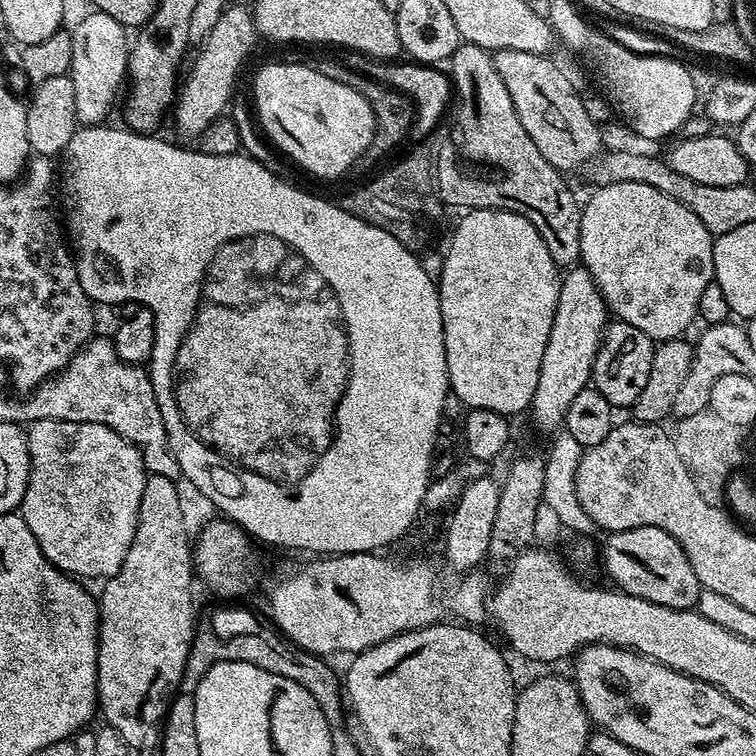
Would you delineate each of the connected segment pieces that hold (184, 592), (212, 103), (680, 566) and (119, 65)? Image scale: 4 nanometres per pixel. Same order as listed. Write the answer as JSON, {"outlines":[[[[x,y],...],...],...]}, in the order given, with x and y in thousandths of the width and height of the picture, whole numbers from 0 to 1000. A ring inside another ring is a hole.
{"outlines":[[[[197,628],[190,636],[190,647],[188,648],[188,669],[183,669],[183,696],[177,701],[177,717],[172,717],[172,728],[167,728],[167,738],[161,743],[161,754],[156,754],[156,759],[143,763],[142,767],[136,769],[135,778],[138,778],[138,784],[131,784],[130,788],[130,803],[132,807],[132,828],[130,832],[130,851],[127,854],[127,925],[130,927],[130,942],[131,946],[138,946],[136,956],[142,962],[149,963],[151,967],[159,972],[159,975],[165,979],[172,988],[175,988],[176,996],[185,997],[185,995],[201,995],[208,993],[209,985],[212,983],[212,971],[214,967],[214,959],[217,956],[217,950],[222,939],[222,933],[228,930],[230,922],[234,919],[235,911],[238,909],[238,898],[241,897],[241,886],[246,881],[246,865],[251,860],[254,853],[254,837],[262,824],[261,816],[254,816],[254,767],[257,769],[257,720],[251,713],[251,704],[249,709],[249,693],[243,689],[243,667],[238,663],[238,646],[237,639],[233,635],[226,635],[218,630],[202,630]]],[[[303,4],[288,24],[288,29],[278,40],[278,45],[267,56],[265,70],[254,87],[249,102],[242,102],[241,115],[230,135],[230,153],[233,148],[233,169],[243,180],[263,183],[283,161],[283,156],[298,152],[307,120],[312,116],[312,99],[323,85],[323,78],[333,69],[333,62],[341,54],[339,30],[333,28],[333,11],[321,11],[317,5]]],[[[844,696],[839,701],[823,701],[808,705],[803,710],[804,716],[796,725],[796,741],[799,735],[799,751],[804,755],[804,762],[811,767],[813,776],[831,788],[843,788],[854,796],[865,796],[870,802],[890,804],[898,810],[907,810],[919,806],[926,796],[929,782],[923,770],[923,759],[918,759],[918,749],[913,749],[913,738],[902,728],[899,718],[881,701],[870,696]]],[[[118,15],[118,21],[111,21],[101,33],[93,37],[98,67],[93,75],[93,93],[89,101],[97,106],[98,111],[98,146],[102,160],[111,167],[132,167],[148,148],[148,135],[159,119],[159,110],[165,110],[169,99],[169,66],[172,62],[171,38],[161,34],[161,29],[155,29],[152,24],[146,24],[146,19]]]]}

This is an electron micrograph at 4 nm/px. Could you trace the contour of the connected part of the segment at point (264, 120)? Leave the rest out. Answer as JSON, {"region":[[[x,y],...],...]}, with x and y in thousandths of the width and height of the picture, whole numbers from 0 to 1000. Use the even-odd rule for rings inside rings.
{"region":[[[354,85],[339,101],[339,127],[336,126],[336,142],[341,155],[341,163],[349,171],[349,179],[356,187],[382,213],[388,212],[392,217],[398,217],[407,228],[414,228],[418,233],[450,233],[459,225],[464,217],[470,218],[479,202],[489,193],[489,188],[495,183],[495,172],[497,171],[497,157],[492,149],[492,142],[484,135],[484,130],[479,130],[479,124],[474,124],[474,119],[468,119],[463,114],[458,114],[448,103],[431,103],[431,98],[422,95],[417,87],[407,90],[402,85]]]}

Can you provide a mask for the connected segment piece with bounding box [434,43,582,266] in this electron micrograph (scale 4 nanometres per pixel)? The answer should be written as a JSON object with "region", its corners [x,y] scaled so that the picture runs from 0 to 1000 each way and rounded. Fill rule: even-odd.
{"region":[[[610,57],[598,74],[595,89],[595,110],[601,126],[595,134],[593,176],[582,190],[582,202],[578,200],[574,206],[581,263],[589,271],[593,269],[595,274],[608,275],[607,278],[652,275],[685,283],[696,288],[696,294],[701,294],[706,304],[712,304],[735,351],[761,351],[767,343],[769,266],[762,266],[761,257],[751,250],[751,243],[746,239],[750,238],[747,229],[739,228],[733,220],[728,220],[728,214],[722,214],[722,209],[717,209],[717,198],[706,193],[701,177],[696,177],[690,161],[685,161],[680,135],[675,135],[675,119],[669,119],[669,108],[664,108],[664,98],[659,98],[652,70],[643,63]]]}

